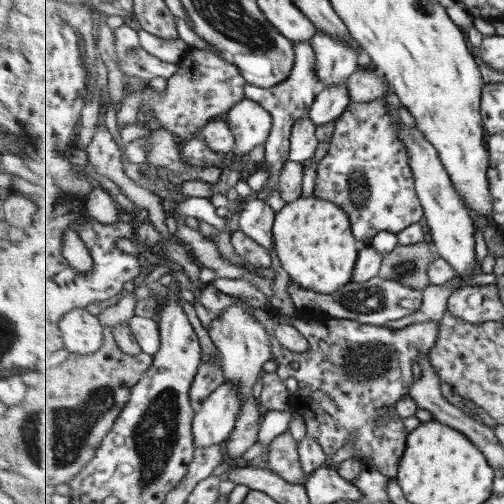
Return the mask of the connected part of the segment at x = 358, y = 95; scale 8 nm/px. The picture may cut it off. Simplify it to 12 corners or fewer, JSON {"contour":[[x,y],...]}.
{"contour":[[377,66],[357,69],[347,81],[357,103],[384,98],[392,90]]}

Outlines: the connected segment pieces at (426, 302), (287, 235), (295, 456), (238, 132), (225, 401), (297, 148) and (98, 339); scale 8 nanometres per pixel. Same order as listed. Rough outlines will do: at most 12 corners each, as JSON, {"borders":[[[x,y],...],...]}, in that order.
{"borders":[[[466,281],[454,286],[429,285],[422,289],[421,308],[399,320],[389,320],[391,330],[411,324],[441,321],[447,300]],[[315,194],[285,203],[273,233],[303,289],[352,282],[349,214]],[[288,430],[273,439],[267,468],[305,482],[299,444]],[[243,99],[224,116],[235,135],[228,165],[267,144],[274,117]],[[235,383],[213,391],[194,418],[196,447],[227,441],[243,408]],[[310,116],[295,124],[291,160],[305,162],[317,154],[319,140]],[[77,308],[62,319],[66,354],[91,355],[104,342],[97,315]]]}

